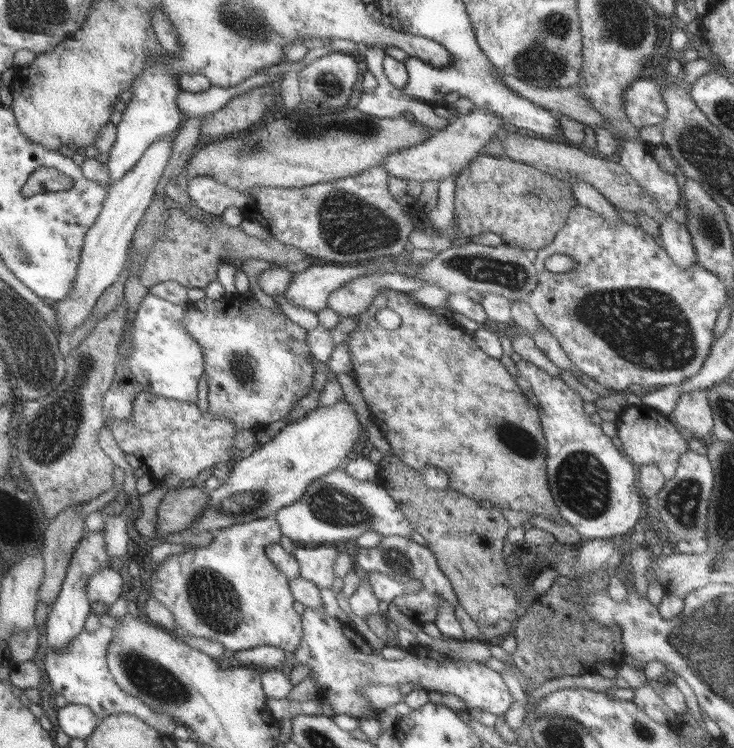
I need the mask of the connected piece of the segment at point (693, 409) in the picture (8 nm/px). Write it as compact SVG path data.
M707 389L682 394L671 412L680 426L690 430L693 436L701 441L710 441L715 425L714 411L711 402L708 402L706 392Z

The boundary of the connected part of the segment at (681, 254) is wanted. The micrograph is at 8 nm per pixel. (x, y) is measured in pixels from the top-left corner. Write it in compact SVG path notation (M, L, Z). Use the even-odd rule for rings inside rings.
M667 218L659 225L659 229L661 230L659 236L664 244L663 248L678 267L688 269L698 264L693 238L686 224L674 218Z

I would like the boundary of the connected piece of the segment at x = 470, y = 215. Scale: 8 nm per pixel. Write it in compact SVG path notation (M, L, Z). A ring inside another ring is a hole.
M480 155L470 162L456 181L454 210L458 217L459 230L466 236L479 235L484 231L502 237L504 243L521 250L540 251L555 240L557 233L567 224L569 213L579 202L566 182L546 175L544 171L515 162L508 157Z

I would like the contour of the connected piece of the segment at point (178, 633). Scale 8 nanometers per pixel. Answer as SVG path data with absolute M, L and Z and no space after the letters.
M259 518L254 521L243 522L229 526L228 528L220 529L214 533L213 540L207 546L196 545L196 548L189 547L185 552L170 555L167 559L160 562L159 567L151 574L151 581L147 585L149 589L146 595L152 596L154 599L158 600L158 602L162 603L162 605L167 607L170 613L172 613L174 623L176 623L176 630L171 632L174 638L180 640L180 642L183 642L184 638L194 636L211 639L232 651L250 650L260 646L276 647L285 652L292 652L299 648L303 643L303 622L300 622L300 614L297 614L296 610L292 608L294 598L290 596L290 590L288 590L288 583L290 580L288 580L287 575L267 557L266 553L266 547L271 544L279 543L280 536L282 536L282 530L280 530L279 522L275 518Z

